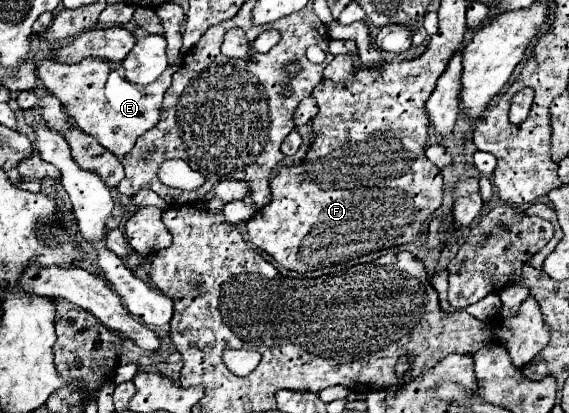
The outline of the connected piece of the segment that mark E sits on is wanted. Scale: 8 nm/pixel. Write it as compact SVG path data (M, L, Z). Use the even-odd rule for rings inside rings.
M50 58L40 64L38 76L44 88L58 100L62 100L64 110L76 120L78 128L94 136L106 150L110 150L118 160L122 160L124 154L134 148L138 136L156 126L162 98L170 88L172 76L178 68L180 62L168 66L156 82L140 86L124 78L124 66L120 62L86 58L82 60L82 64L60 64Z

